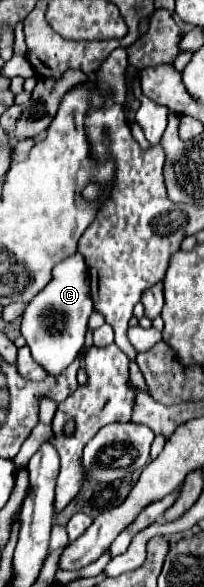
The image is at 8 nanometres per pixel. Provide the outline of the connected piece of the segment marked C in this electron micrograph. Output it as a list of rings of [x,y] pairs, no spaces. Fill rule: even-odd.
[[[74,254],[60,262],[52,270],[52,282],[28,302],[28,308],[22,316],[22,336],[32,352],[32,358],[46,370],[48,376],[62,374],[78,356],[84,346],[84,336],[88,328],[88,318],[92,314],[92,298],[90,298],[90,282],[88,270],[82,254]],[[58,316],[58,322],[56,322]],[[58,328],[58,332],[54,330]]]

